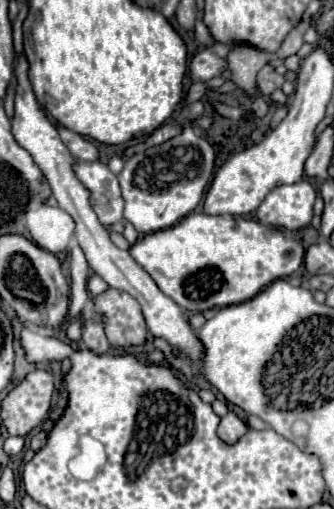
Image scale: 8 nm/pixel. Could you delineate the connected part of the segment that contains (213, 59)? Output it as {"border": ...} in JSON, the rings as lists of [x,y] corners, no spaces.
{"border":[[[200,50],[198,54],[194,54],[190,62],[190,76],[192,80],[202,80],[202,82],[208,82],[216,76],[230,78],[230,68],[226,58],[220,58],[216,52]]]}

